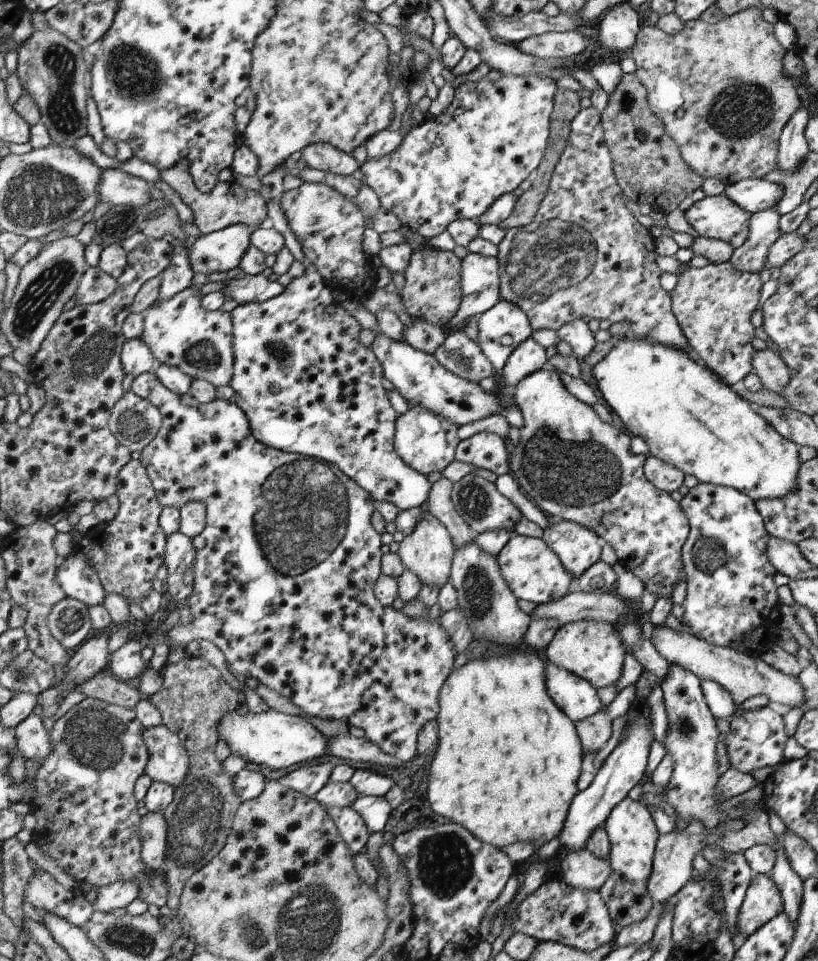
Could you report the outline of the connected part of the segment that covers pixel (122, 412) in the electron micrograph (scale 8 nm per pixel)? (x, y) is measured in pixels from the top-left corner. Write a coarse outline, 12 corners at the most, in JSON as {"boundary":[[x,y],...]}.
{"boundary":[[129,391],[109,427],[134,452],[153,442],[159,408]]}

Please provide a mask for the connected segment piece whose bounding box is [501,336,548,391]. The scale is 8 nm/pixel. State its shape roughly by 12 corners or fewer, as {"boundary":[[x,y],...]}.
{"boundary":[[530,336],[510,354],[501,376],[512,391],[546,366],[546,349]]}

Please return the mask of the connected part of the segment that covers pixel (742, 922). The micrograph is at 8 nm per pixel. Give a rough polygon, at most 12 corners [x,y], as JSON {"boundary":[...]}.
{"boundary":[[754,875],[737,918],[748,938],[783,912],[770,875]]}

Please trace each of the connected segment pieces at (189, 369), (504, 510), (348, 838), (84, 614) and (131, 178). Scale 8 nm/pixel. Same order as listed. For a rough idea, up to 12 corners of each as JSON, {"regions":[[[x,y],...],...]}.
{"regions":[[[200,286],[144,312],[156,363],[225,387],[233,316],[204,308]],[[471,473],[453,484],[456,512],[478,534],[514,532],[520,509]],[[328,807],[352,853],[369,837],[361,813],[352,807]],[[72,597],[47,625],[71,653],[93,628],[89,606]],[[102,167],[100,202],[142,206],[148,182],[128,172]]]}

